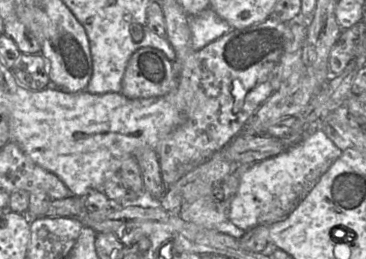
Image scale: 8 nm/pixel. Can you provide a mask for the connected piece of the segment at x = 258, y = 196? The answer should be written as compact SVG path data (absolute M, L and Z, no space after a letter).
M315 130L279 155L250 164L230 201L228 220L238 229L247 231L257 225L270 225L284 219L341 154L342 150L323 131Z

